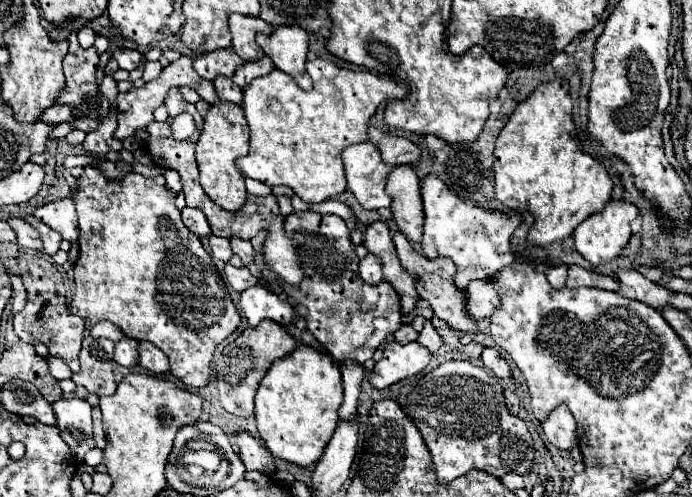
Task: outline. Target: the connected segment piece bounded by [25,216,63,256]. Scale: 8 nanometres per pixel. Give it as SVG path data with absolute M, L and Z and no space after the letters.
M25 216L25 220L33 226L33 228L37 228L37 232L39 232L39 236L41 236L41 240L43 240L43 252L45 254L49 254L49 256L53 256L57 250L59 250L59 244L61 244L61 234L59 232L53 232L53 228L49 228L49 226L45 226L41 220L37 220L35 216Z

